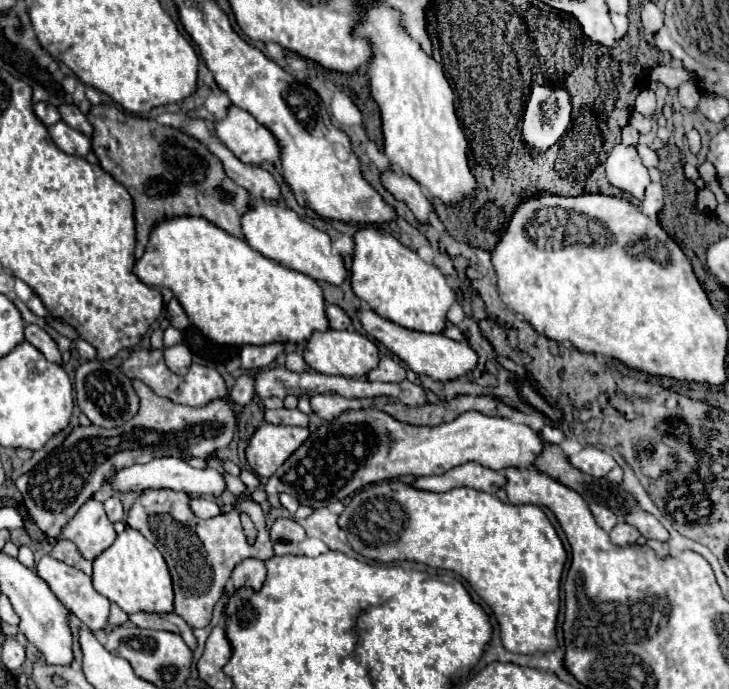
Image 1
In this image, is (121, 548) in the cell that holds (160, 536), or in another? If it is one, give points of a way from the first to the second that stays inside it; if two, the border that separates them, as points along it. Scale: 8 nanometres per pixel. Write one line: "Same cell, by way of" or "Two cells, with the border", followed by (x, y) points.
Two cells, with the border (127, 526), (140, 531), (150, 543), (154, 544), (154, 547), (160, 551), (162, 557), (166, 560), (172, 576), (174, 612)

